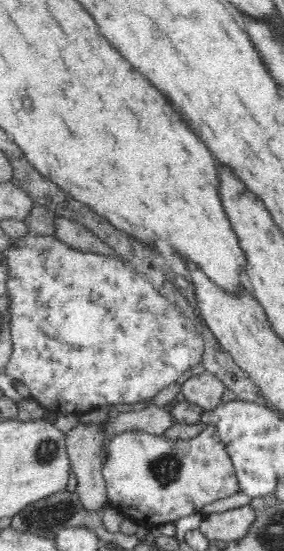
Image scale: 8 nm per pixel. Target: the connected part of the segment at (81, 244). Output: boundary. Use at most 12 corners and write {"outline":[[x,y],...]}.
{"outline":[[54,218],[55,236],[75,249],[119,257],[79,223]]}

